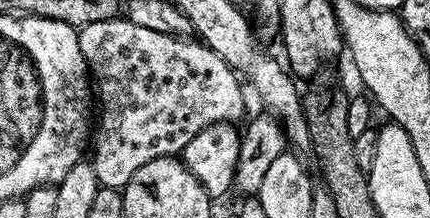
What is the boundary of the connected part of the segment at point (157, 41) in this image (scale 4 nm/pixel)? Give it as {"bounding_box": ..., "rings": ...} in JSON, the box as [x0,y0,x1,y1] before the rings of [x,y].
{"bounding_box":[78,16,246,190],"rings":[[[119,16],[81,27],[78,43],[96,87],[97,105],[98,102],[102,105],[92,130],[92,161],[99,186],[121,190],[140,168],[144,168],[144,164],[152,164],[152,160],[157,158],[181,155],[196,132],[204,132],[204,128],[215,124],[238,124],[243,121],[246,98],[242,95],[243,83],[239,75],[224,59],[211,54],[200,40],[156,32]]]}

